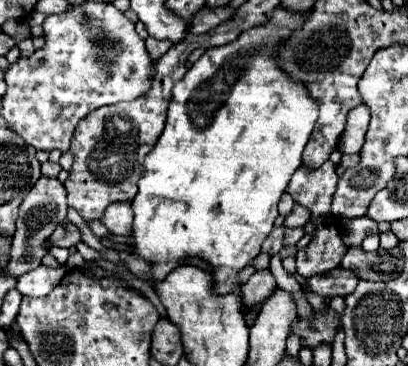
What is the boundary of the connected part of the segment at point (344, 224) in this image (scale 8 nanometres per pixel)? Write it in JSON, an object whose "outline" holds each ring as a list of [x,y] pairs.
{"outline":[[[367,215],[351,219],[351,221],[341,221],[339,231],[341,231],[341,237],[347,247],[359,247],[365,237],[379,233],[377,221],[371,221]]]}

